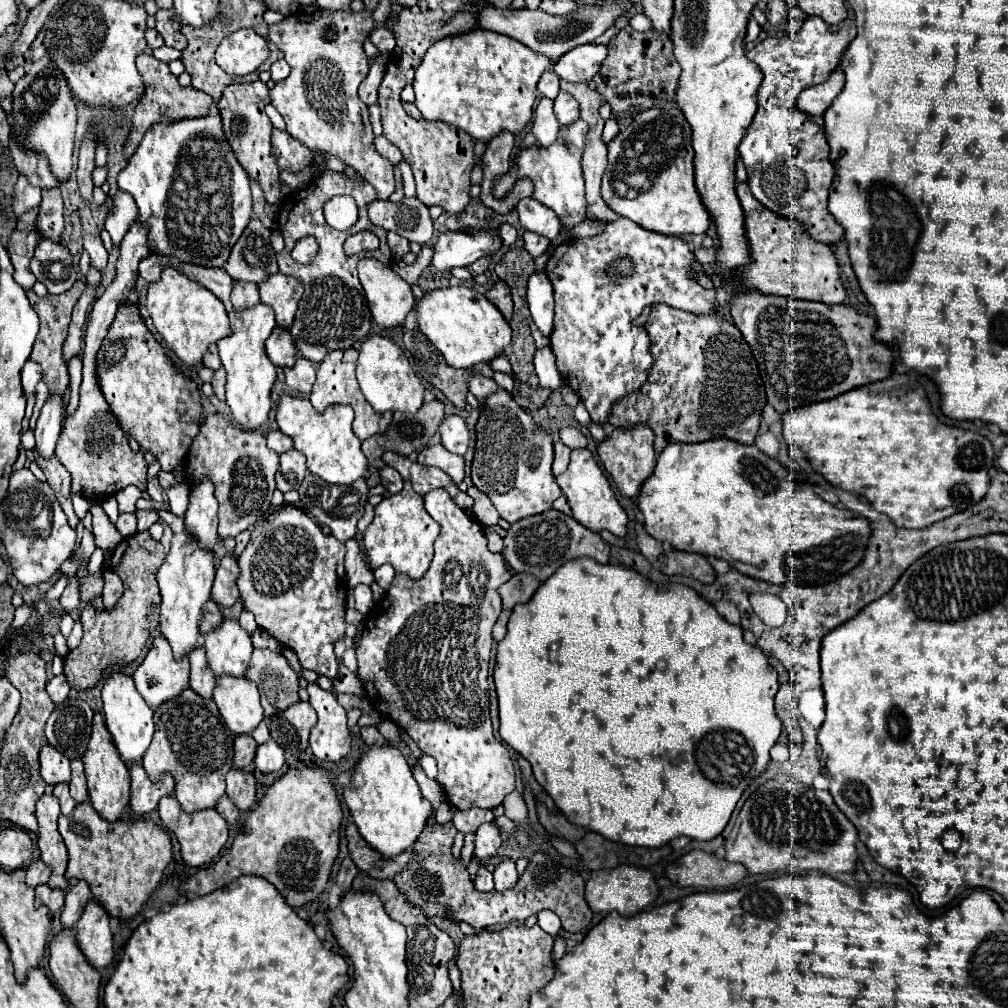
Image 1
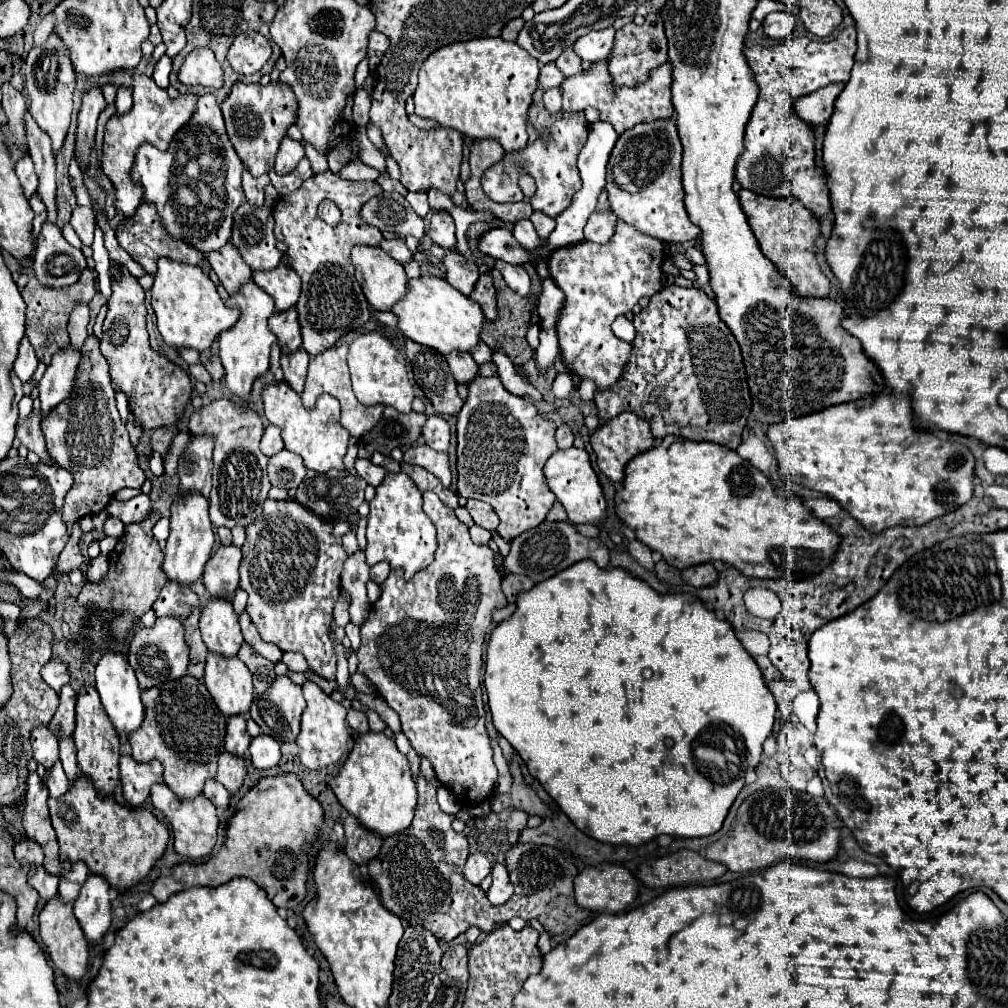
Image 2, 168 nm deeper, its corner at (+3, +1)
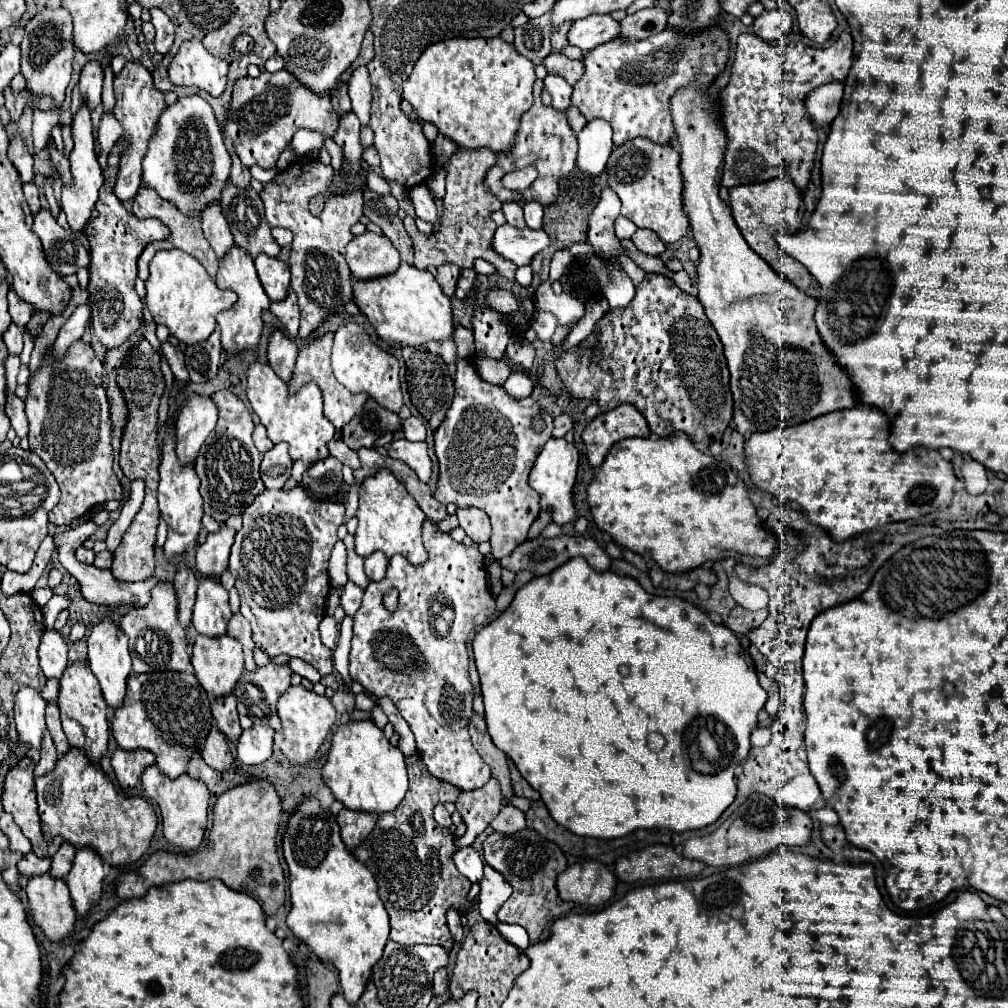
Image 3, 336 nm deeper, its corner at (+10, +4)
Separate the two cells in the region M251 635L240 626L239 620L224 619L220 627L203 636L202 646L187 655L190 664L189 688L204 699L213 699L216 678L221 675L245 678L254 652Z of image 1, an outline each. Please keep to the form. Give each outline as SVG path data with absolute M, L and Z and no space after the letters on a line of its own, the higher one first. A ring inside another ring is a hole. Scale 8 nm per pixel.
M225 618L220 627L203 636L202 646L215 677L245 678L255 647L239 620Z
M203 646L187 655L190 664L189 688L204 699L213 699L216 678L207 662Z

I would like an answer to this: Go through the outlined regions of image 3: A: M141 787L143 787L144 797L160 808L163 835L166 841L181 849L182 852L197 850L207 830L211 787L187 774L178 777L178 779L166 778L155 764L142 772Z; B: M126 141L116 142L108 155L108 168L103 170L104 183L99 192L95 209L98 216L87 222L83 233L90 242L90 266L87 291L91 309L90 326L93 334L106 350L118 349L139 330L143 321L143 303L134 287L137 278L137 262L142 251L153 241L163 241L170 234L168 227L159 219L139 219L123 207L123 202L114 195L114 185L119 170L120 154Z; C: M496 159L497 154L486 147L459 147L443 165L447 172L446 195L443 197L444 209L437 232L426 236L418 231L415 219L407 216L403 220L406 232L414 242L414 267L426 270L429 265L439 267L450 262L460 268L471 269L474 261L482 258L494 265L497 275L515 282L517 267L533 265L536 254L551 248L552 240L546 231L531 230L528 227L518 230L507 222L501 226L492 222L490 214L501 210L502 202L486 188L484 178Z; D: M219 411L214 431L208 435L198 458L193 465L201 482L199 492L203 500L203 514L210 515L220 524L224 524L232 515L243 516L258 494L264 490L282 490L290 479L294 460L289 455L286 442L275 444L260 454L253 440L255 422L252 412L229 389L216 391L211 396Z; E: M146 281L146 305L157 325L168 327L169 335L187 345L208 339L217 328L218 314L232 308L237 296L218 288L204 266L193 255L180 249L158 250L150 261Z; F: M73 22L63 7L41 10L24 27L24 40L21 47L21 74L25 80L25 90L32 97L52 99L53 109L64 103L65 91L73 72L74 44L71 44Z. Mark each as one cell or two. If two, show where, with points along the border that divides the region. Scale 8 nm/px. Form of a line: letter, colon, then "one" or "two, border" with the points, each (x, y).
A: one
B: one
C: two, border (498, 226), (494, 230), (490, 246), (502, 257), (510, 260), (517, 266)
D: two, border (262, 454), (260, 456), (259, 477), (266, 489)
E: one
F: one

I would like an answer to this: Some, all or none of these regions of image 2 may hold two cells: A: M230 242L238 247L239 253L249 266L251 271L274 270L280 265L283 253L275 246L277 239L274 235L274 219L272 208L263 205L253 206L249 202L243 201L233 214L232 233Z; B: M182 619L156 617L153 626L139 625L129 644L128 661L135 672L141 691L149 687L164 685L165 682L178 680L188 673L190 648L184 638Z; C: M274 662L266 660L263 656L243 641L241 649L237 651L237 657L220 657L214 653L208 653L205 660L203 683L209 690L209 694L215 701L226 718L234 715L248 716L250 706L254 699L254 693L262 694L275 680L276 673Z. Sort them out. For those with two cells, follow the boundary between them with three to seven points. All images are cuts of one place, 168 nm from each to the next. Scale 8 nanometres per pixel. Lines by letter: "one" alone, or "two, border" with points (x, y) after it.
A: one
B: one
C: two, border (237, 657), (251, 675), (254, 692)

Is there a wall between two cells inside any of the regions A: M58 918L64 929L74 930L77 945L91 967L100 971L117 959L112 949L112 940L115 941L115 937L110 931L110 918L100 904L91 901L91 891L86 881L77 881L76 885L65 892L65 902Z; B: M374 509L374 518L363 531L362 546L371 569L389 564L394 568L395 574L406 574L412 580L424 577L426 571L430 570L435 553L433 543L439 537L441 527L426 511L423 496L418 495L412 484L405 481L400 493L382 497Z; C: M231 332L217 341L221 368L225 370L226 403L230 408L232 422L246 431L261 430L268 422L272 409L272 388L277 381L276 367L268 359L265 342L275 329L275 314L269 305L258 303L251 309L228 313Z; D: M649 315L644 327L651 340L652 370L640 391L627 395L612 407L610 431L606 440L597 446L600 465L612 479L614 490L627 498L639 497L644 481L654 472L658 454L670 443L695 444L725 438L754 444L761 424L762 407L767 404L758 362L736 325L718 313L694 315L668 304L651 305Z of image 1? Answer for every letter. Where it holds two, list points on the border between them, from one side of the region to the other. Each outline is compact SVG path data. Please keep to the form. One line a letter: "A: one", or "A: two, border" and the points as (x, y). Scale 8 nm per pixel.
A: two, border (90, 899), (74, 924), (74, 930)
B: one
C: one
D: two, border (610, 429), (644, 424), (653, 432), (653, 449), (657, 455)

